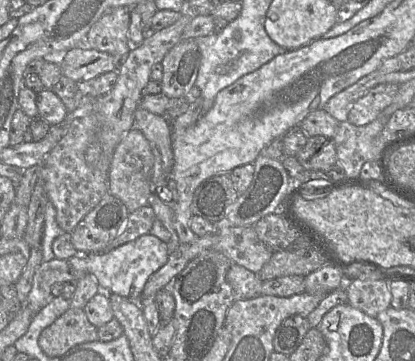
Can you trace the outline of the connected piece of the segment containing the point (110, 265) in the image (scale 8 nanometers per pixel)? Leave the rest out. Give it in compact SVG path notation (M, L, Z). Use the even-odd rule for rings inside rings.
M148 233L109 252L77 254L69 259L53 259L43 262L34 274L32 288L24 306L37 314L52 300L51 288L54 284L78 281L88 274L96 277L102 291L139 301L148 279L167 263L168 257L167 243Z

